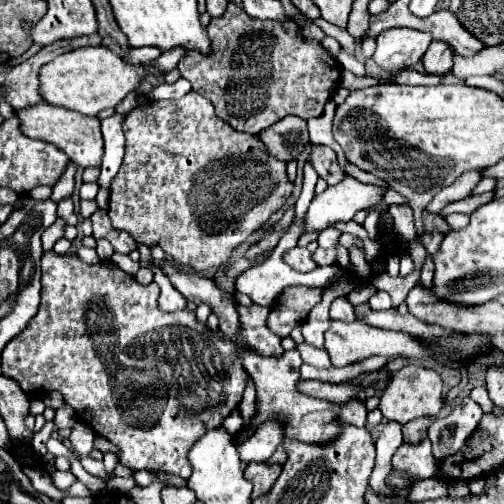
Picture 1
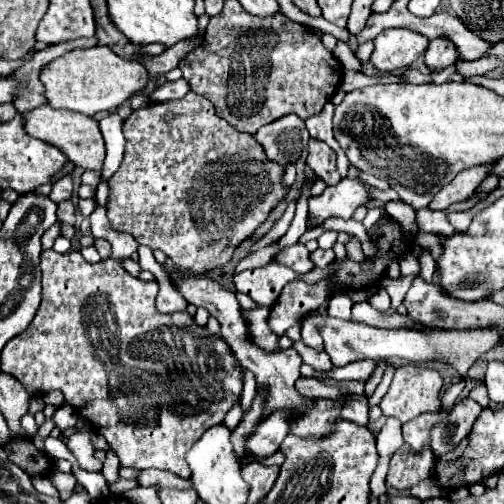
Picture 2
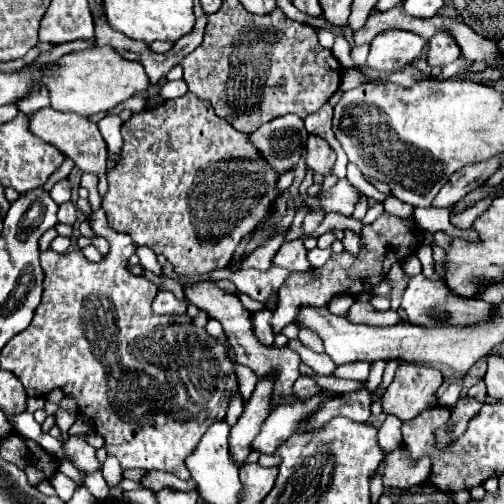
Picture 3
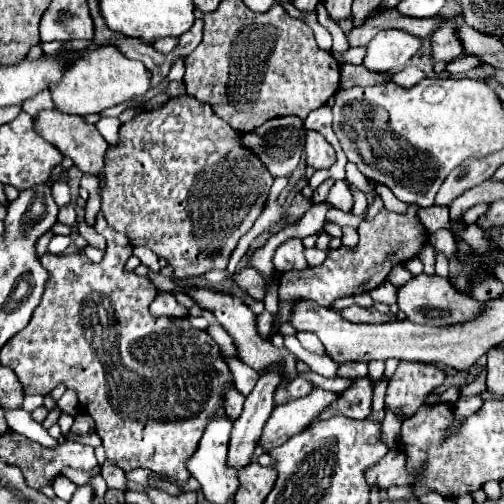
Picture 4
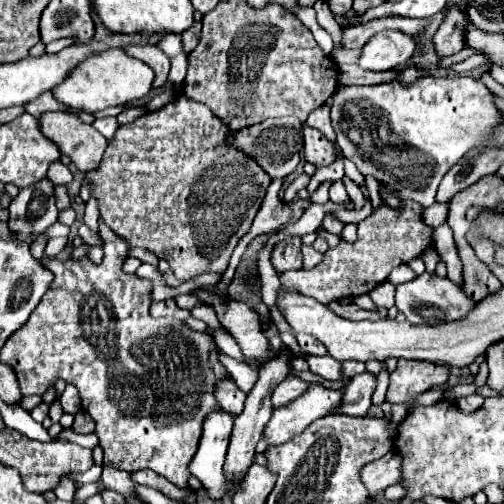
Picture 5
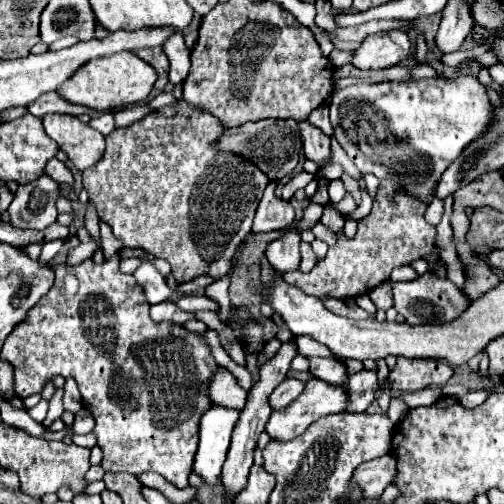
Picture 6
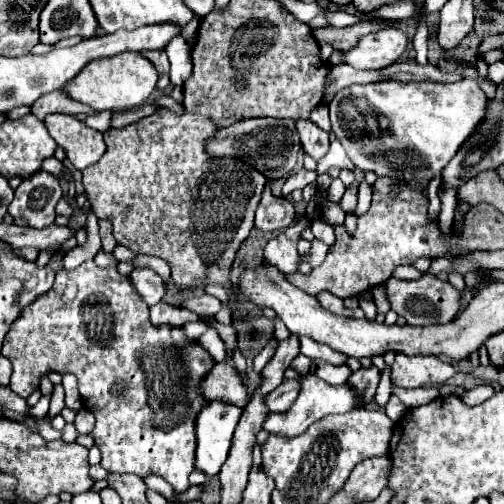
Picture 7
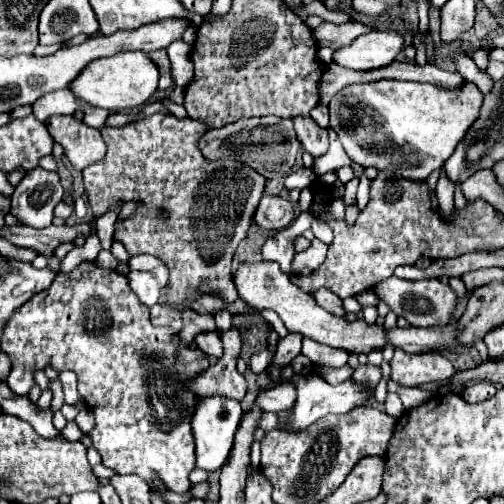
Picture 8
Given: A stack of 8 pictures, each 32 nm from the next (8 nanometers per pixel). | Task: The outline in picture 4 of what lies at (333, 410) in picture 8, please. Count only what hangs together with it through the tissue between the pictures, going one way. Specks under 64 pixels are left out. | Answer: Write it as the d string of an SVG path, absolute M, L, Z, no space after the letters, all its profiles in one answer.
M314 386L308 396L282 404L280 408L274 408L272 416L268 418L268 424L264 424L260 444L264 446L266 452L284 444L288 438L308 428L310 422L314 422L328 406L336 402L336 398L338 398L336 392L328 392L324 388Z

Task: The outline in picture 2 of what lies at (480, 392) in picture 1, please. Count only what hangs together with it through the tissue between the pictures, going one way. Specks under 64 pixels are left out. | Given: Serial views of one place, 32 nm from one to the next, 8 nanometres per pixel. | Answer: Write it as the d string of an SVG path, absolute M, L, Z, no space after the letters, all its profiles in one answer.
M484 383L476 385L469 393L469 397L478 402L482 408L490 406L490 399Z

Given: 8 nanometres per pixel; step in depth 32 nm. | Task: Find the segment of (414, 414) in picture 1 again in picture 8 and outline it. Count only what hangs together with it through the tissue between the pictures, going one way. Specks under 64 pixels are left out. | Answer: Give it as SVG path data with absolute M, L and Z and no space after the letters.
M394 348L390 368L392 368L392 380L400 386L440 384L454 374L452 362L438 350L406 354L400 348Z

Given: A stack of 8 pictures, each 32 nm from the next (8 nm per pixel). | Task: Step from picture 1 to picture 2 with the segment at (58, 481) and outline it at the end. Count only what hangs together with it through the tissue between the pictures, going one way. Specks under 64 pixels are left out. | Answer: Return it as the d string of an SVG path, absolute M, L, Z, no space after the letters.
M54 470L54 472L50 474L50 478L52 478L52 484L56 486L56 490L60 492L60 498L62 498L62 500L70 498L70 494L74 492L74 486L78 484L72 474L62 474L62 472L58 472L58 470Z

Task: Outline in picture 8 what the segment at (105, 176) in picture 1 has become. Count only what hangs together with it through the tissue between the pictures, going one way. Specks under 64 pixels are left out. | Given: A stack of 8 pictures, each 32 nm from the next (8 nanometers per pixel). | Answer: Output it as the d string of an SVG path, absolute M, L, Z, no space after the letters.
M76 98L76 104L82 108L82 114L84 114L82 120L84 120L84 124L88 124L92 128L102 128L104 126L104 120L108 116L108 110L96 108L96 106L88 104L88 102L82 102L80 98Z

